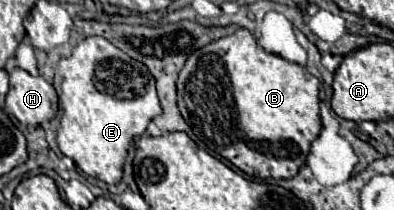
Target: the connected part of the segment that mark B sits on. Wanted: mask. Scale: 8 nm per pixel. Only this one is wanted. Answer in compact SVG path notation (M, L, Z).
M237 29L233 35L215 39L187 57L177 79L177 101L183 119L209 151L219 153L251 177L291 179L305 165L309 145L321 131L319 85L319 79L307 67L263 51L247 29Z

